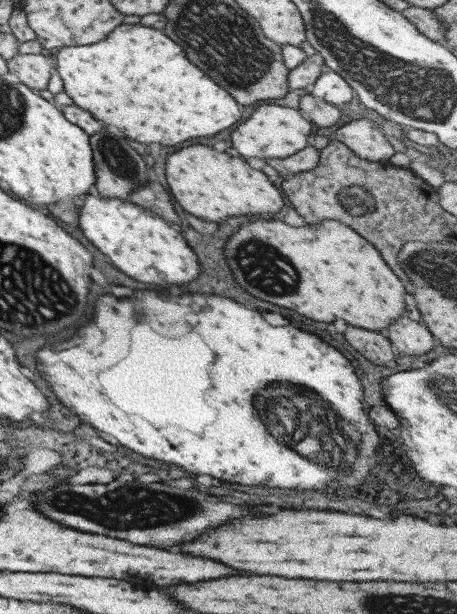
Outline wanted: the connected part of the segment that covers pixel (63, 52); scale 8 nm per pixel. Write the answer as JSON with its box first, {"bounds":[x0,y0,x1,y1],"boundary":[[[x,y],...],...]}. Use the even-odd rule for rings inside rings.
{"bounds":[54,23,240,145],"boundary":[[[140,23],[138,24],[120,24],[115,27],[102,41],[91,44],[78,44],[72,47],[63,47],[58,51],[56,59],[54,60],[54,70],[58,72],[58,75],[62,78],[64,93],[70,96],[70,99],[74,101],[75,105],[80,109],[86,109],[90,111],[98,121],[104,121],[106,125],[114,125],[118,127],[126,137],[138,141],[138,143],[160,143],[160,145],[182,145],[184,141],[188,139],[196,139],[196,137],[212,137],[228,127],[232,127],[238,119],[240,119],[240,105],[232,99],[232,95],[228,95],[222,87],[218,87],[208,75],[204,75],[198,67],[194,67],[184,51],[178,47],[172,39],[165,35],[163,30],[154,29],[153,27],[146,27]]]}

